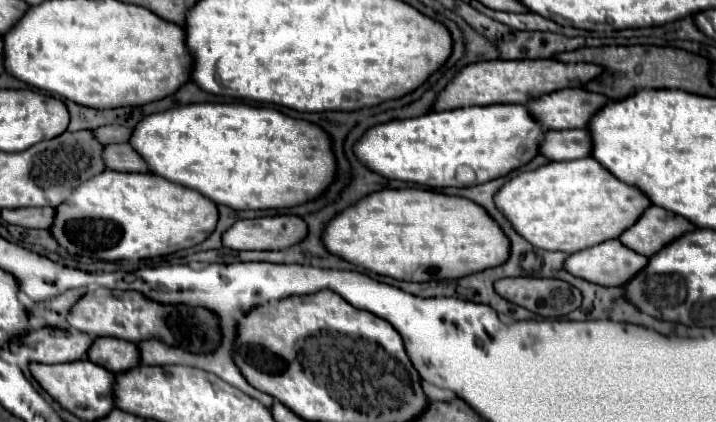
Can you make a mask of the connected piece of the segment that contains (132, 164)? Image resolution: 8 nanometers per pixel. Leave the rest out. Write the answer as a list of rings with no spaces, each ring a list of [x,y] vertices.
[[[107,144],[103,150],[103,164],[107,170],[145,172],[145,162],[141,162],[141,156],[137,156],[129,144]]]

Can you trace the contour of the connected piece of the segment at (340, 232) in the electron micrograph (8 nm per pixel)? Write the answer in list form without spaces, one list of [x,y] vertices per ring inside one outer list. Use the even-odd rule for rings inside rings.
[[[421,188],[379,190],[365,196],[325,224],[321,242],[327,252],[357,268],[409,282],[459,278],[499,266],[509,254],[507,236],[481,206]]]

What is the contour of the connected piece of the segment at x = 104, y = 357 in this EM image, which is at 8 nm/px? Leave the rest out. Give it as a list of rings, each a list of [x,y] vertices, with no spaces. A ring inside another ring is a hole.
[[[95,338],[93,350],[87,356],[91,362],[107,368],[109,372],[127,372],[131,368],[141,366],[141,352],[137,344],[129,344],[127,340],[113,338]]]

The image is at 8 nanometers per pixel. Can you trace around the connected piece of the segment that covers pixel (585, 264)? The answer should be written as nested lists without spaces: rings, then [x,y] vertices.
[[[605,240],[597,246],[569,254],[565,270],[599,286],[621,286],[633,272],[645,266],[645,256],[621,246],[619,240]]]

